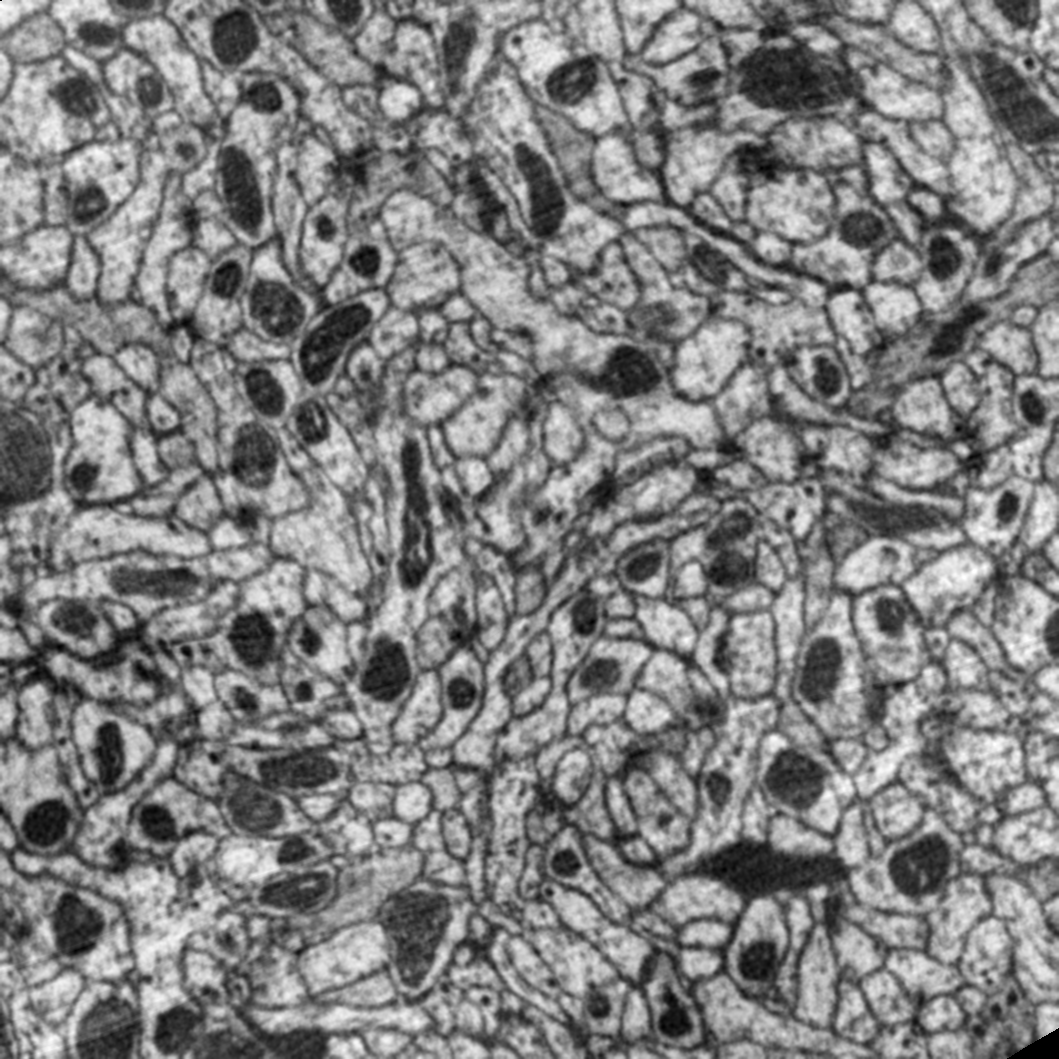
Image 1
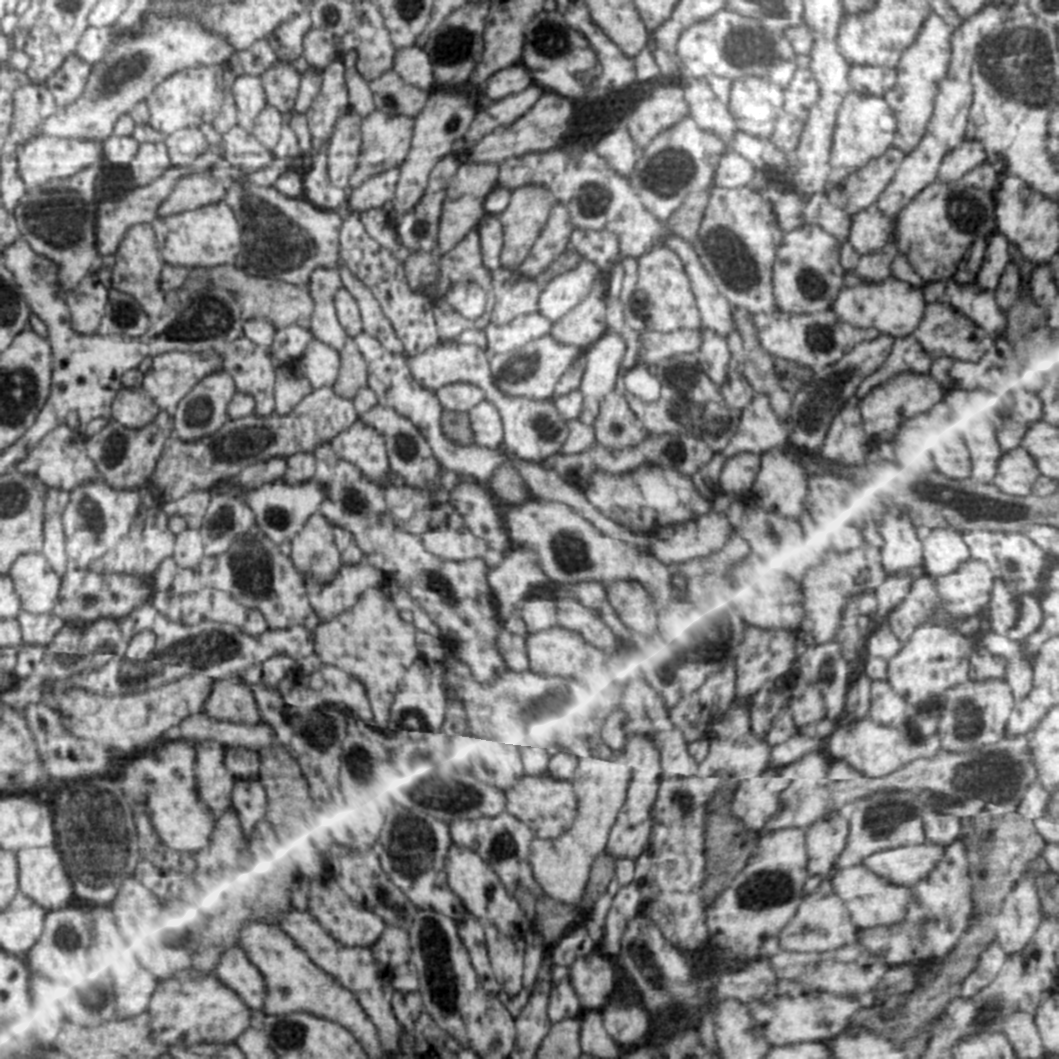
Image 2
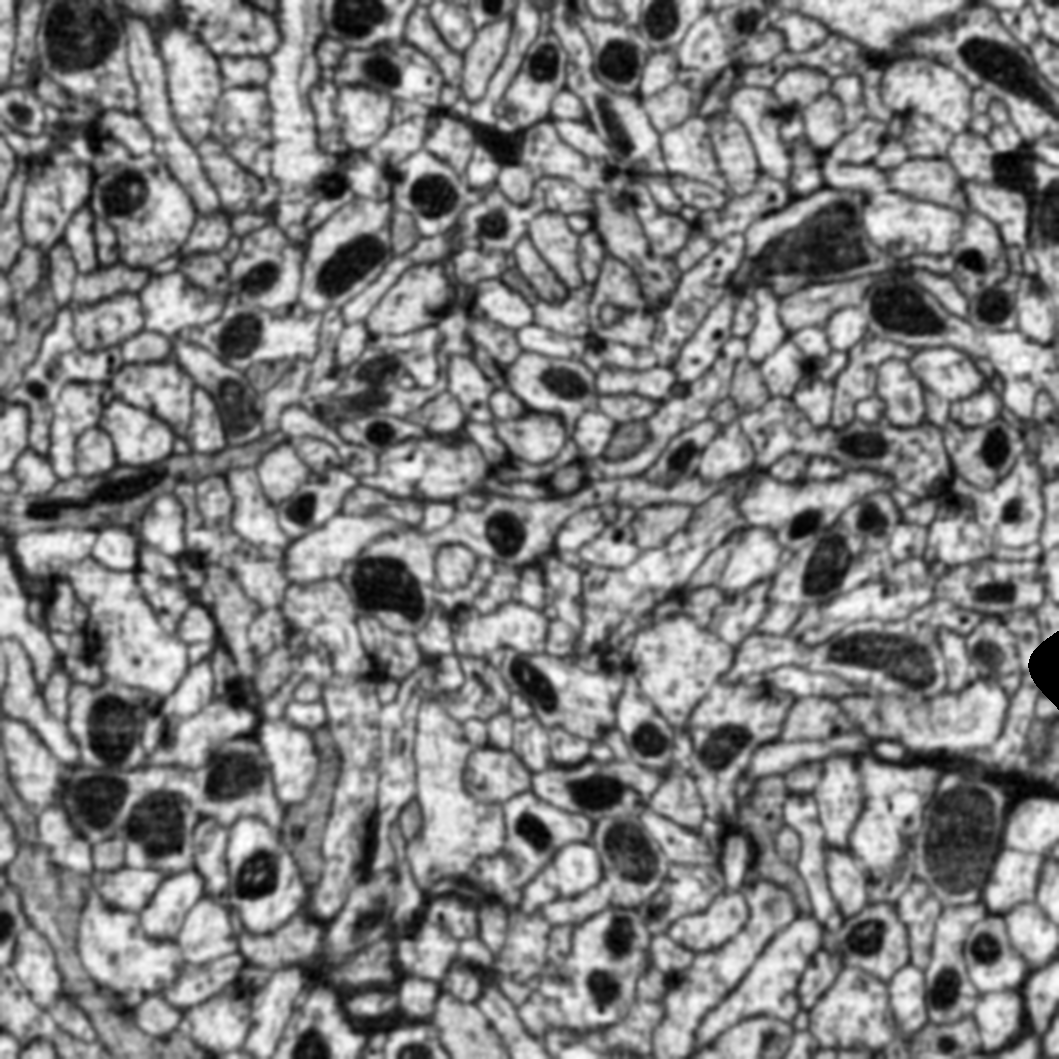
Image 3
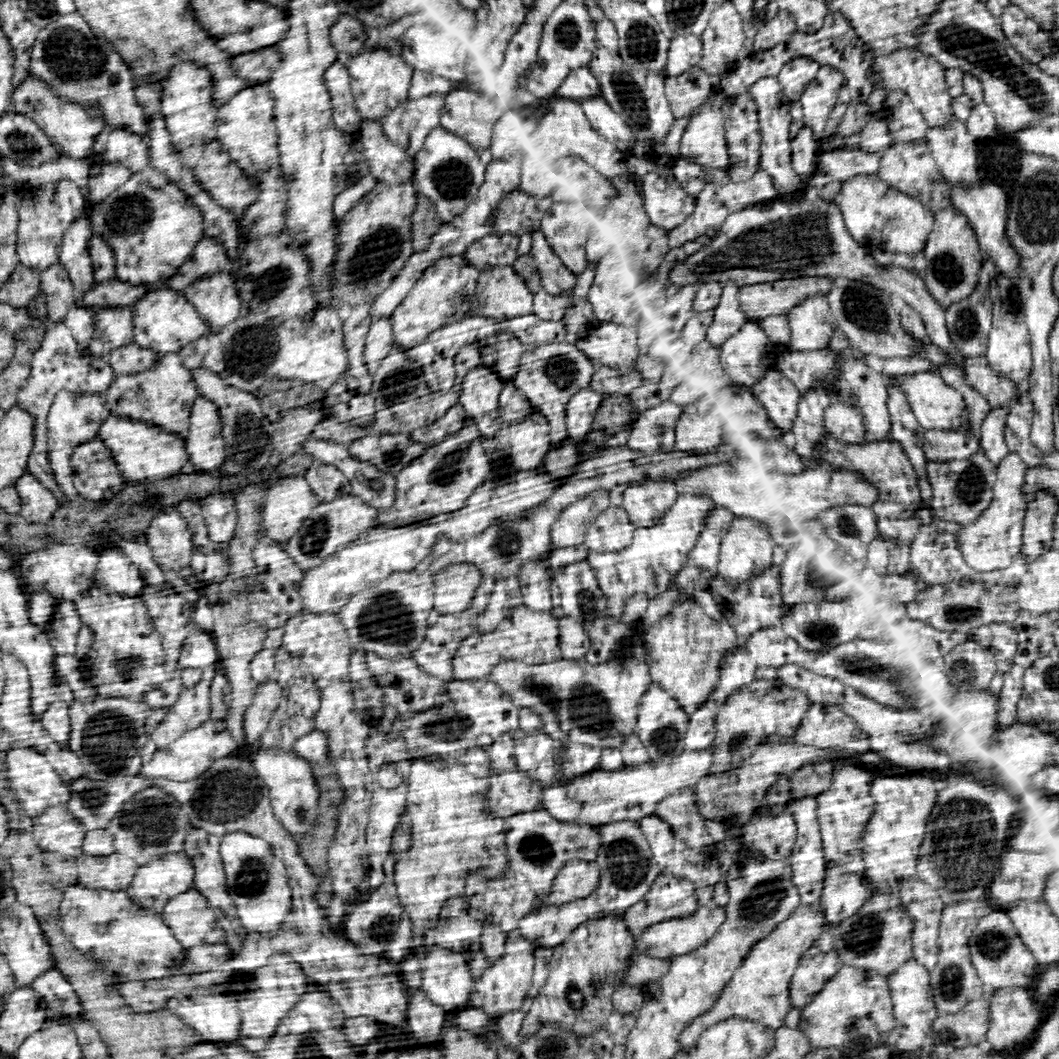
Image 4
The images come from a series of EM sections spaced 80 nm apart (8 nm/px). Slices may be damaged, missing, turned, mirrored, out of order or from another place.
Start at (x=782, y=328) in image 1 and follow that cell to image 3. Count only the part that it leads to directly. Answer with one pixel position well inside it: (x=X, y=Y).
(x=209, y=548)

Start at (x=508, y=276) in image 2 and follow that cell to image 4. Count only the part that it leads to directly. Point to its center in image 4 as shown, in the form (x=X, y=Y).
(x=553, y=307)

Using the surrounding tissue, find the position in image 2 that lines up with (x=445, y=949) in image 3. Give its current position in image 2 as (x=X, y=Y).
(x=570, y=977)

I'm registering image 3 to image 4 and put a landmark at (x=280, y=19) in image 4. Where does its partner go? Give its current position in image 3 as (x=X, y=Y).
(x=274, y=28)

